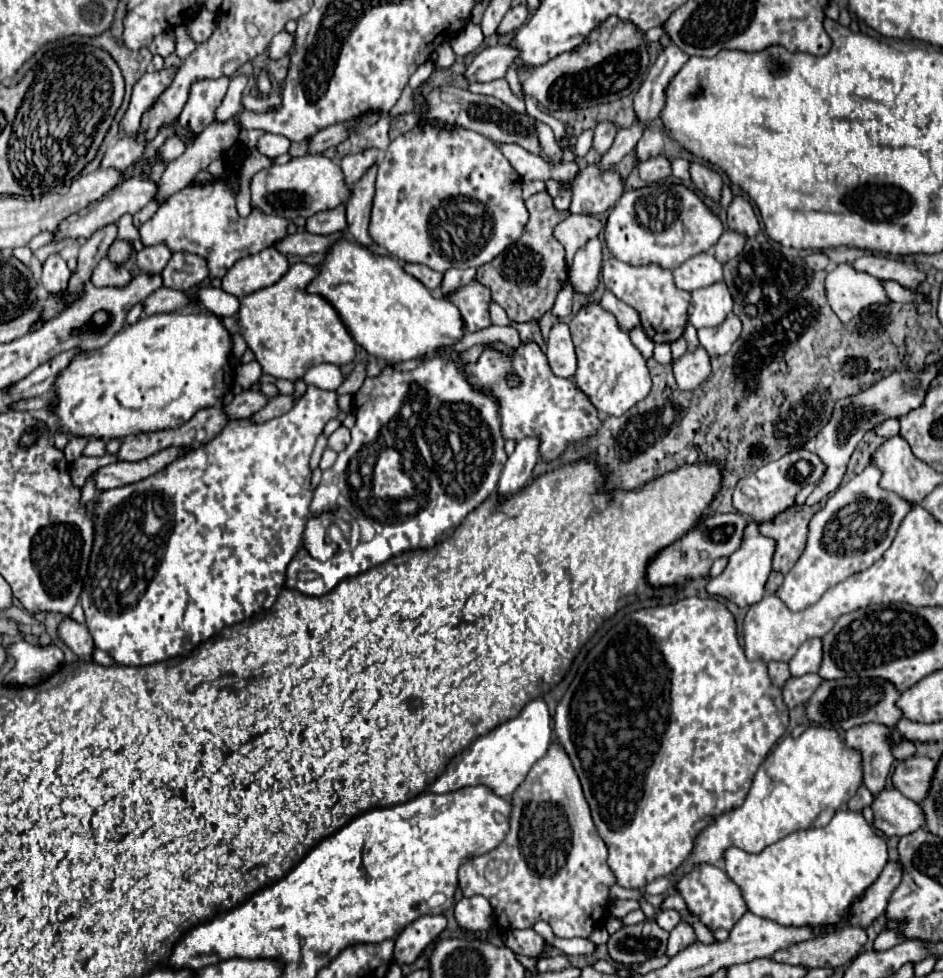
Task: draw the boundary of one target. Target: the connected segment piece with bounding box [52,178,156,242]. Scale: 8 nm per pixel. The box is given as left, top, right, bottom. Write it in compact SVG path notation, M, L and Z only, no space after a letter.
M130 178L130 180L114 186L110 192L106 192L106 196L98 198L94 204L88 204L86 208L82 208L82 212L76 212L74 216L68 216L66 220L62 220L62 224L58 224L58 228L54 228L54 232L52 232L54 234L52 242L64 240L64 238L90 238L94 232L98 232L106 224L118 222L120 216L124 216L126 212L136 214L140 208L144 208L154 198L154 194L156 194L156 182Z

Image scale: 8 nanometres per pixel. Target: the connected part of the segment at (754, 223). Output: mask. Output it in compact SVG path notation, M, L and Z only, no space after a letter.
M736 196L728 208L728 228L738 234L744 234L748 238L754 238L760 232L758 218L756 218L750 202L744 200L742 196Z

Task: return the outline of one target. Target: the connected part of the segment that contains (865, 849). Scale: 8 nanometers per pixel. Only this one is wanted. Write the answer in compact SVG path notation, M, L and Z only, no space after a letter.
M838 810L828 826L788 834L776 844L766 846L760 854L748 854L740 848L728 848L724 852L724 870L742 888L748 910L782 926L812 924L822 928L828 924L840 924L846 908L880 876L886 862L888 852L884 838L872 830L860 812L852 810Z

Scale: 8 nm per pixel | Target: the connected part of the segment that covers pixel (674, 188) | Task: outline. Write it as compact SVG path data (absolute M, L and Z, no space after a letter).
M658 182L626 192L618 200L608 216L604 238L608 250L626 264L658 264L660 268L674 270L688 258L708 252L722 232L724 226L718 216L714 216L692 190L682 184Z

